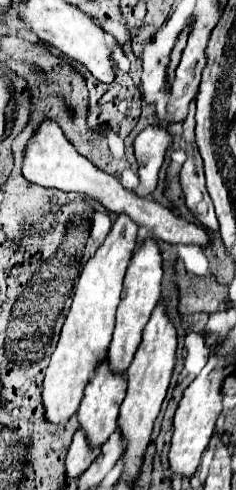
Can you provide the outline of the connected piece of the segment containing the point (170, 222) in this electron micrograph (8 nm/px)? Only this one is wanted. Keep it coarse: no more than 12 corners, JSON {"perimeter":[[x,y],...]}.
{"perimeter":[[53,119],[25,147],[23,177],[125,213],[151,237],[209,233],[97,169]]}

